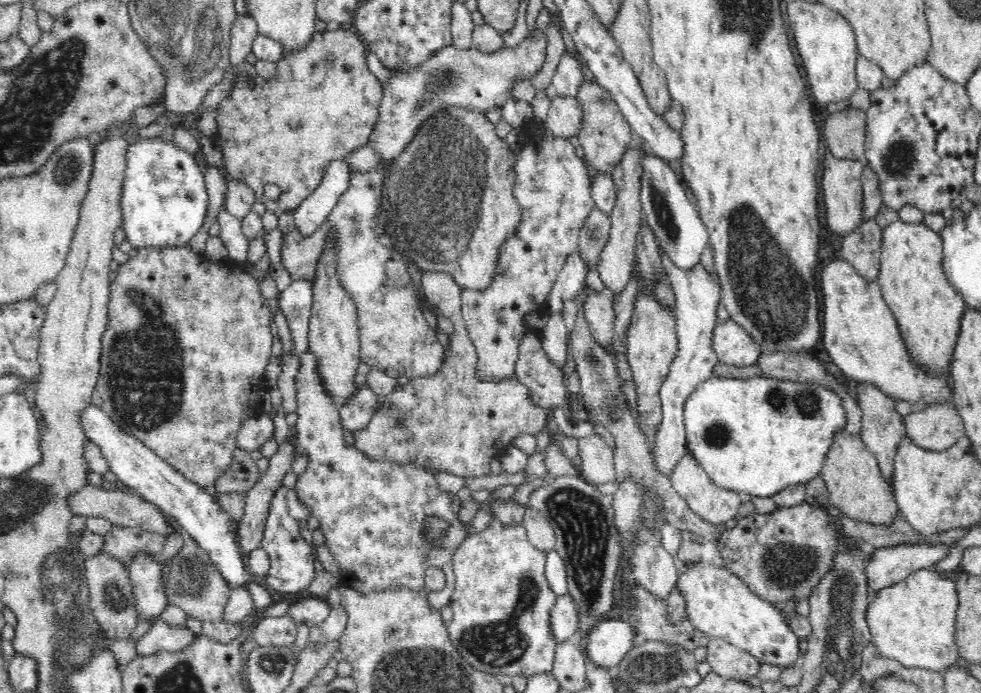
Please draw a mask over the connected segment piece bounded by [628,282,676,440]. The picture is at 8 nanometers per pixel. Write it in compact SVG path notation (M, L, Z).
M649 284L648 285L648 294L646 296L642 296L637 300L636 308L634 308L634 314L632 316L632 322L630 324L630 330L628 331L628 359L630 359L630 365L632 365L632 372L634 373L634 382L637 387L637 392L639 395L639 407L641 408L642 411L642 433L646 435L648 440L651 440L651 436L654 433L654 430L656 430L656 426L658 426L658 422L660 422L660 418L662 418L662 415L660 415L660 399L658 399L658 390L660 390L660 384L662 384L661 380L662 377L666 374L668 365L670 364L671 358L673 357L675 348L676 348L676 333L675 333L675 323L674 323L674 318L672 315L672 312L662 312L659 309L659 306L654 302L654 299L651 297L651 292L649 292Z

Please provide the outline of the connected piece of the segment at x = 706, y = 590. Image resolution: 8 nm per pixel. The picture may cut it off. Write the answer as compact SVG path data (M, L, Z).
M702 559L678 560L682 565L675 576L673 588L682 597L685 620L699 631L710 636L728 636L728 640L740 640L743 650L748 649L762 662L792 666L800 663L798 640L781 616L779 609L770 606L756 596L725 566Z

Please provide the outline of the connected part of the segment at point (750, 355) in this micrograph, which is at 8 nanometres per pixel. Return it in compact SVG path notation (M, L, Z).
M730 319L726 322L716 323L711 334L711 347L718 362L734 365L735 367L753 368L755 358L760 354L759 346L744 332L735 322Z

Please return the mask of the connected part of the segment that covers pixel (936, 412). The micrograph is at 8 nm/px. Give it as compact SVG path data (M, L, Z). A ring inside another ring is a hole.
M952 400L913 409L904 416L905 433L921 448L942 451L964 437L964 426Z

